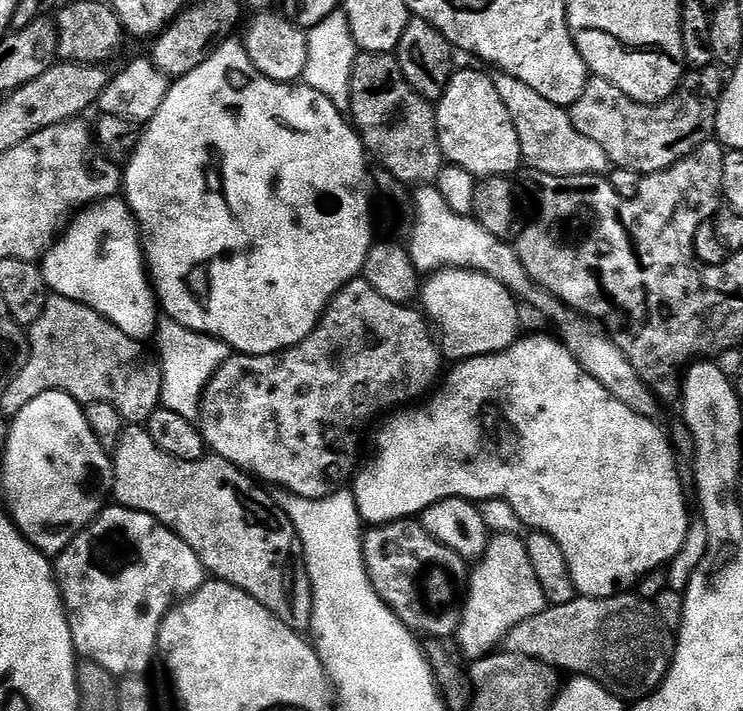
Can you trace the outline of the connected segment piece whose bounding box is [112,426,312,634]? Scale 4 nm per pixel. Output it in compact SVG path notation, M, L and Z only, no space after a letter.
M128 426L120 434L120 439L114 445L116 453L112 456L112 492L116 495L115 503L121 508L132 508L136 512L145 512L150 514L158 523L164 524L166 527L175 532L176 535L183 538L194 551L198 554L198 558L204 564L205 573L211 574L215 579L225 580L234 586L238 586L246 594L250 594L262 606L266 606L266 610L270 610L276 615L276 618L285 624L288 628L304 634L311 629L312 626L312 583L308 577L308 567L298 560L298 537L296 528L292 524L292 519L285 514L283 507L279 503L272 501L272 496L265 490L253 477L246 472L241 472L239 468L235 468L230 462L221 460L219 456L212 454L202 460L179 460L170 454L166 454L161 450L154 438L150 438L147 427L144 426Z

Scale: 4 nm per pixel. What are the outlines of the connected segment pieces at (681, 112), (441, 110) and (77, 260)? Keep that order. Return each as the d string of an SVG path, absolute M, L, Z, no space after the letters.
M709 66L692 70L680 81L680 87L658 104L639 104L601 76L592 76L582 94L570 106L572 124L590 142L602 146L605 157L616 168L647 174L665 171L708 142L716 126L716 105L722 91L722 79Z
M472 68L453 71L435 101L434 111L440 154L451 167L477 178L511 177L512 171L521 167L518 130L514 130L510 110L506 110L506 102L502 102L491 75L488 77Z
M101 199L83 209L63 229L62 235L53 244L50 251L44 255L42 261L44 282L55 295L76 300L95 310L99 316L105 316L109 323L130 339L148 342L155 337L158 327L158 319L156 320L158 301L150 287L133 219L121 199L108 199Z

